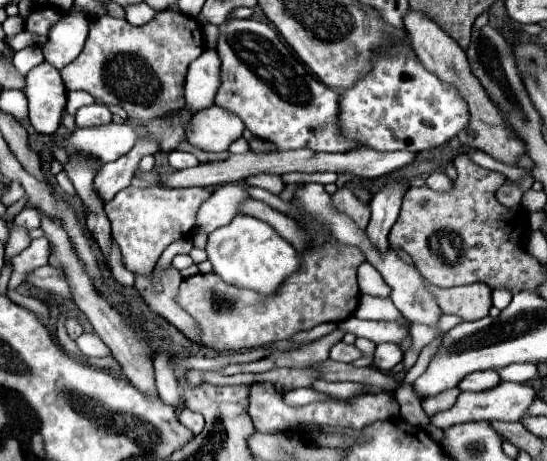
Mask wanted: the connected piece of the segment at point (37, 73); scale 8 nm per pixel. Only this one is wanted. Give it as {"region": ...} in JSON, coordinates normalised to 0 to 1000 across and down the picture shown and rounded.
{"region":[[[82,137],[57,150],[46,167],[46,206],[53,215],[53,262],[64,284],[97,293],[112,269],[122,197],[112,158]]]}

